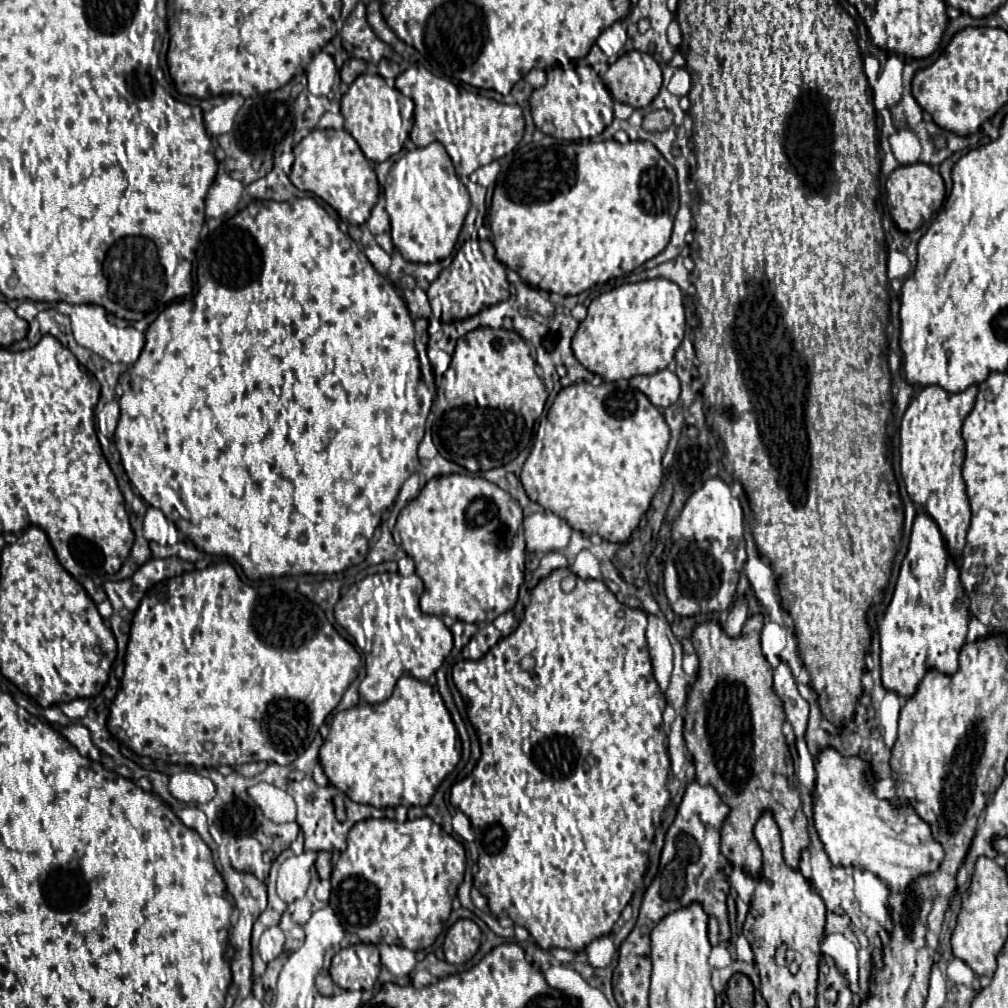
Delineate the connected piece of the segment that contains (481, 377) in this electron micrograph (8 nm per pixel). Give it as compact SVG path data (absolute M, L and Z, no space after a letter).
M475 328L457 340L451 366L437 390L431 410L433 442L443 458L469 472L503 466L531 442L533 424L541 416L545 400L547 390L535 372L535 360L525 340L513 330Z

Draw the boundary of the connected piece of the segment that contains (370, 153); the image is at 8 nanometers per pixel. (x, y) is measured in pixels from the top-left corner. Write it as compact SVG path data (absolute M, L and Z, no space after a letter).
M361 74L347 90L347 94L341 100L341 114L345 118L345 130L357 140L363 154L373 162L385 162L393 154L397 154L403 148L403 140L409 136L413 126L414 102L401 94L395 87L385 84L385 80L379 74Z

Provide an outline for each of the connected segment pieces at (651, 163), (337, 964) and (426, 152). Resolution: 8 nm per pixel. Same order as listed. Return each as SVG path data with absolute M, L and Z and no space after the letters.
M579 140L579 142L555 142L551 146L535 146L527 152L517 152L507 168L497 178L497 186L493 192L493 202L489 210L489 228L493 232L493 246L497 250L497 260L507 264L507 268L515 270L527 284L555 292L561 296L575 296L599 282L607 282L609 278L620 277L641 266L643 262L657 256L671 238L673 220L679 208L679 194L677 194L677 174L675 168L661 156L661 152L647 140L627 142L619 144L617 140L603 140L603 142L591 142L591 140Z
M377 945L347 946L333 956L331 978L343 990L372 990L380 973L380 962Z
M441 142L415 148L393 164L385 182L385 200L393 244L405 260L431 264L451 256L469 210L469 194Z

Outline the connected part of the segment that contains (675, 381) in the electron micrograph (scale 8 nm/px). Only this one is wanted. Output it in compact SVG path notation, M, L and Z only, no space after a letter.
M661 370L651 376L633 376L629 384L637 390L641 390L657 408L667 408L679 400L681 386L679 378L671 370Z

